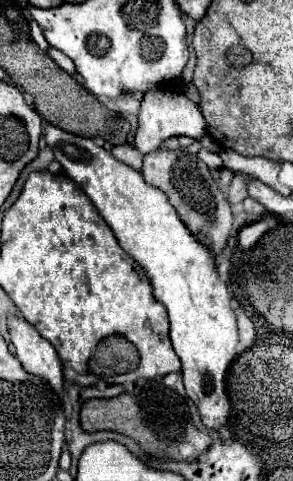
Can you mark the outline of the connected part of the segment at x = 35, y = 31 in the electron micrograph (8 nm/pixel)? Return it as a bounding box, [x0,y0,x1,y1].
[30,21,49,51]

